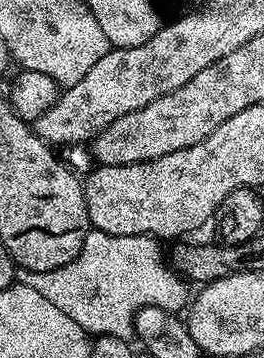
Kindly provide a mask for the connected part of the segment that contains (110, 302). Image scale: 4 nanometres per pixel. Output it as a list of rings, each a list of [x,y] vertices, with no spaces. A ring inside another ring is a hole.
[[[90,229],[87,237],[83,241],[83,249],[79,249],[79,257],[75,257],[75,261],[71,261],[67,265],[63,265],[54,271],[27,271],[24,269],[18,270],[17,282],[27,285],[31,289],[35,289],[35,293],[47,297],[47,301],[51,301],[51,305],[56,305],[60,311],[67,313],[67,317],[71,317],[71,321],[75,321],[75,325],[79,325],[84,331],[88,331],[90,336],[96,337],[99,335],[110,335],[111,337],[119,337],[120,339],[132,340],[135,335],[135,320],[137,314],[144,307],[158,307],[164,311],[181,313],[186,310],[187,304],[191,299],[191,287],[186,280],[182,279],[177,274],[176,270],[167,262],[167,255],[161,252],[162,244],[154,239],[152,235],[112,235],[111,233],[103,233]]]

